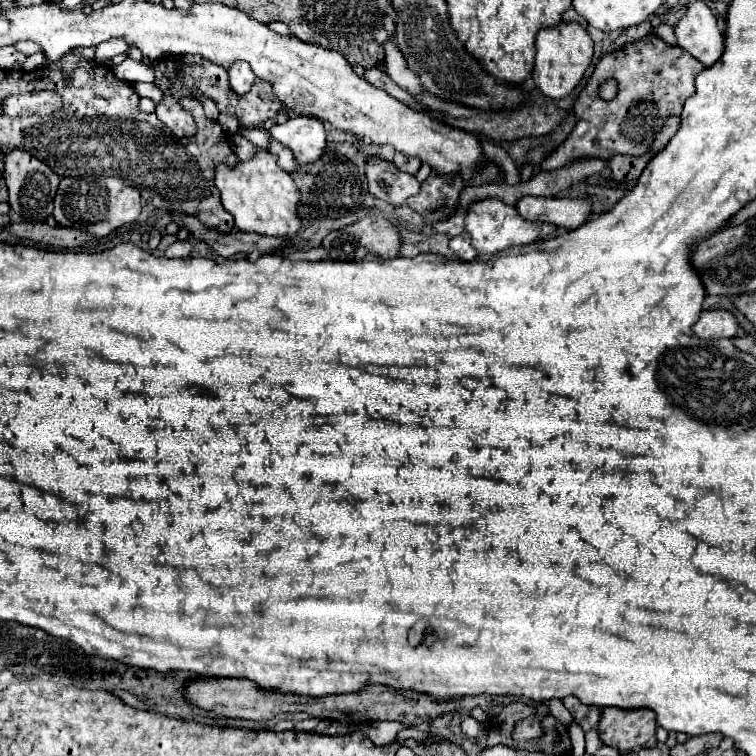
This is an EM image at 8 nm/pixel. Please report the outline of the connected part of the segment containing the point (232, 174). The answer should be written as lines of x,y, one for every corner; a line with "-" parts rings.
258,150
252,160
240,162
234,168
218,166
214,182
222,194
222,206
234,218
236,230
254,232
260,236
294,236
300,230
300,192
292,176
278,166
276,156
268,150

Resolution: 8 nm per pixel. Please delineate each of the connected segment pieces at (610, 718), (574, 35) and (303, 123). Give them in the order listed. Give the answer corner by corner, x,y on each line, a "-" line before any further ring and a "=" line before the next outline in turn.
604,708
598,722
600,740
608,746
616,746
620,752
630,752
638,746
644,746
656,736
656,728
656,714
648,708
=
570,22
556,28
544,28
538,32
538,38
536,38
536,62
534,62
532,78
538,90
546,98
560,100
560,98
566,98
580,84
590,62
592,62
592,38
582,26
578,26
576,22
=
296,116
284,124
274,124
270,136
280,144
288,146
298,164
312,164
326,152
326,130
320,120

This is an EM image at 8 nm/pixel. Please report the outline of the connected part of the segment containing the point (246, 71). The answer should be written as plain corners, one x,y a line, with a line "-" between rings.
236,62
228,70
228,74
230,74
230,86
236,94
246,94
252,88
254,80
256,80
256,76
252,74
252,70
246,62

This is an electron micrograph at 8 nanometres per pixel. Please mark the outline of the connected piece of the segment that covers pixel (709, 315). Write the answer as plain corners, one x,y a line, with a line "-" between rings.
704,310
694,324
694,334
704,340
734,338
738,332
738,322
728,310

